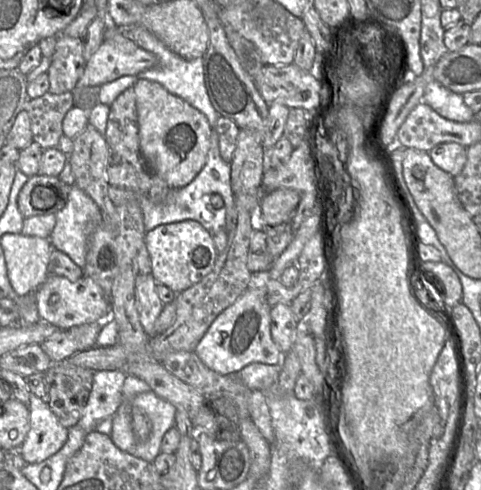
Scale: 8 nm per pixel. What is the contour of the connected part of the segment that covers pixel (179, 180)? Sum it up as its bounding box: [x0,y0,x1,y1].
[133,79,211,188]

